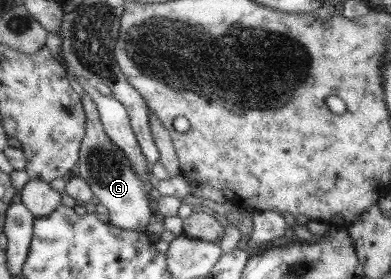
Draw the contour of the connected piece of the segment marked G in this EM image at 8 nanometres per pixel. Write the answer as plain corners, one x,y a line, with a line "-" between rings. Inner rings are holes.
83,92
80,96
85,114
85,133
79,142
79,155
76,164
76,175
80,177
98,198
99,203
106,208
109,214
109,223
121,229
138,232
145,231
151,211
148,209
147,188
133,171
123,152
115,147
101,126
95,104

